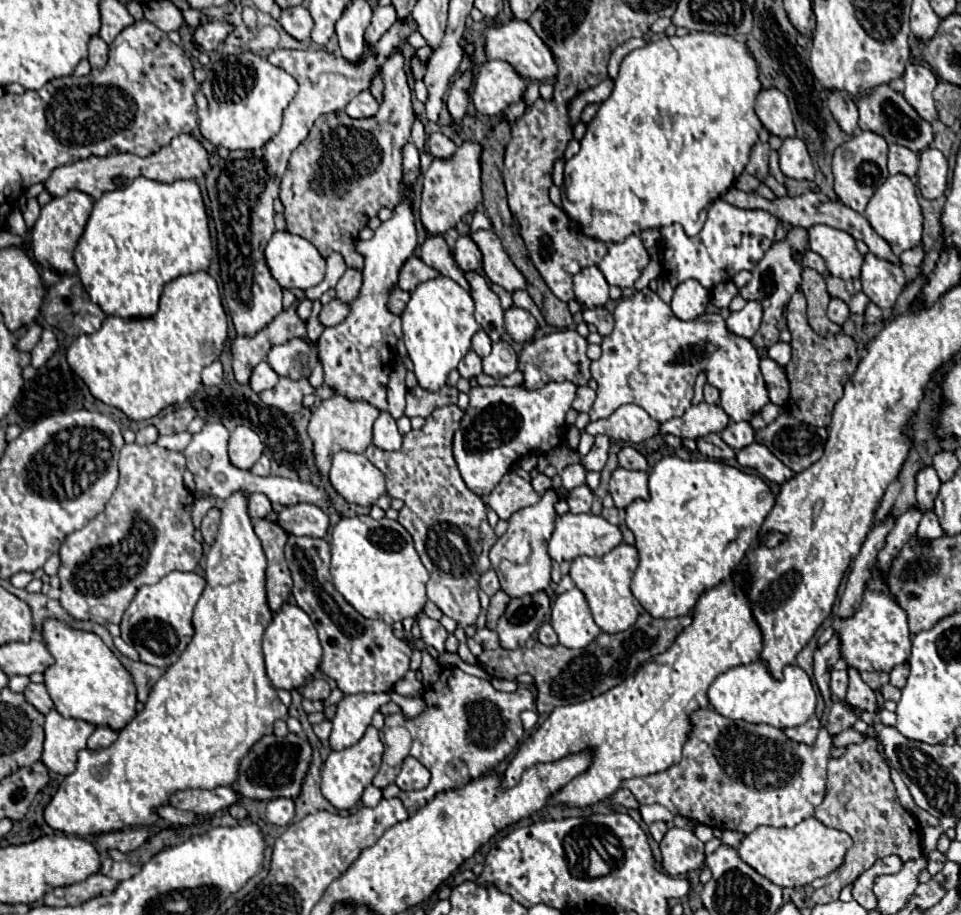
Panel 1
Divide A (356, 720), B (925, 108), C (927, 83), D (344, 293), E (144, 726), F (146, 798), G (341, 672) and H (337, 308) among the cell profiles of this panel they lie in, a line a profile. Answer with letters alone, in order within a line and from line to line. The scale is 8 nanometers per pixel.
A
B C
D
E F
G
H

